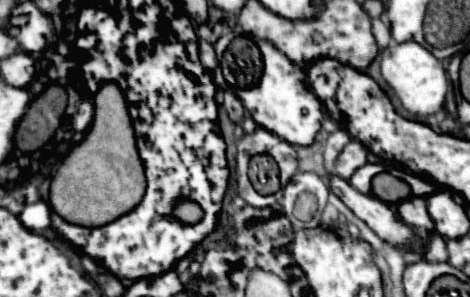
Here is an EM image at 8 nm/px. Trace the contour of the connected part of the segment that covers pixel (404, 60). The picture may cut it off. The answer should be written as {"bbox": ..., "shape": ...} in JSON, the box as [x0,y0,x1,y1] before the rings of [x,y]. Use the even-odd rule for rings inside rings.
{"bbox":[382,41,448,115],"shape":[[[414,41],[390,43],[382,51],[382,77],[394,89],[404,109],[412,115],[434,115],[442,109],[448,91],[448,79],[442,62]]]}

